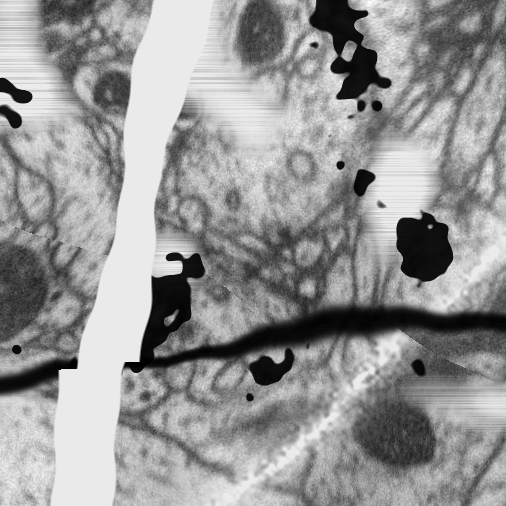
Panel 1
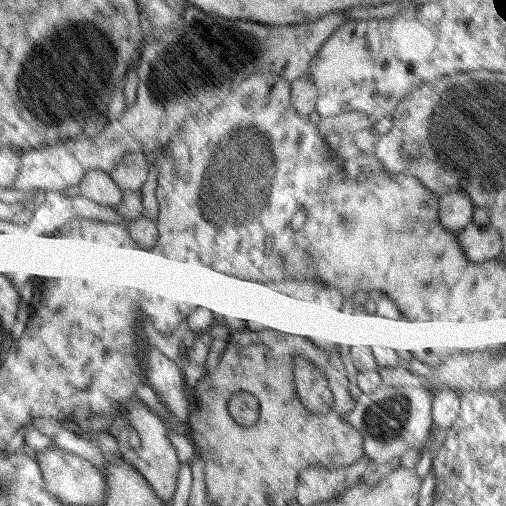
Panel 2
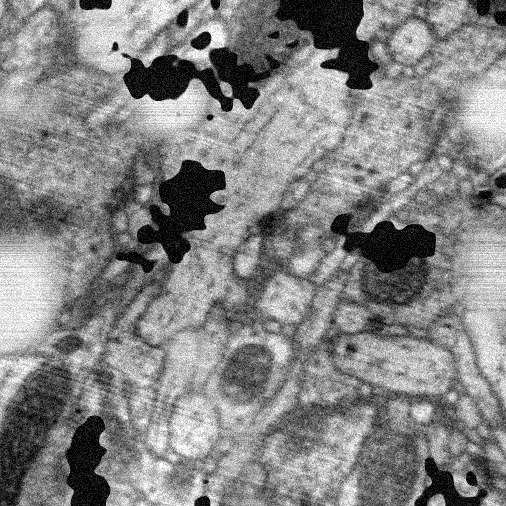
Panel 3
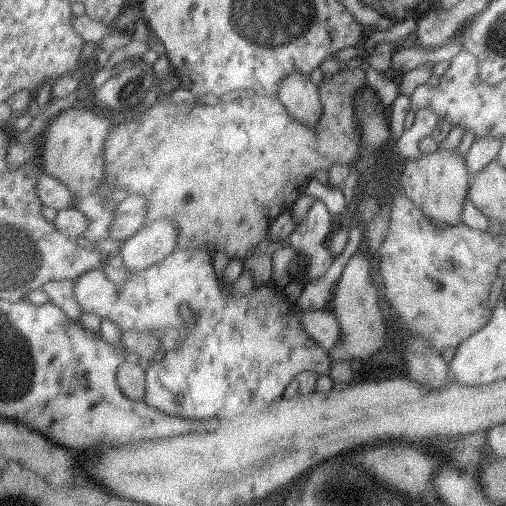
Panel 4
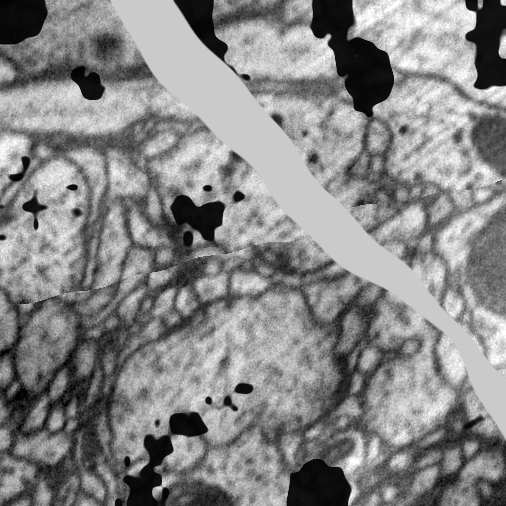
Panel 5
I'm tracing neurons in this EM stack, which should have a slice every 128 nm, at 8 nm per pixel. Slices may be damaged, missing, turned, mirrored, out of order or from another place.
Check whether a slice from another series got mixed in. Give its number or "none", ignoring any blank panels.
3

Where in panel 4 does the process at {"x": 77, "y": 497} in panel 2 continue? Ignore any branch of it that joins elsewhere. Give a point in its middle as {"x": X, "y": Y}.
{"x": 498, "y": 194}

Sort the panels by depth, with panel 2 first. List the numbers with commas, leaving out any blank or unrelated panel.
2, 1, 5, 4

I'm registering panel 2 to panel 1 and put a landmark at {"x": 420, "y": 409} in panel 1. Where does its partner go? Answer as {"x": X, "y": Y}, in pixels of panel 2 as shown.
{"x": 51, "y": 119}

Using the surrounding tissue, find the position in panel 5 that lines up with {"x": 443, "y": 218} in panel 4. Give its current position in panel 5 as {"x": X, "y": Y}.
{"x": 24, "y": 287}

